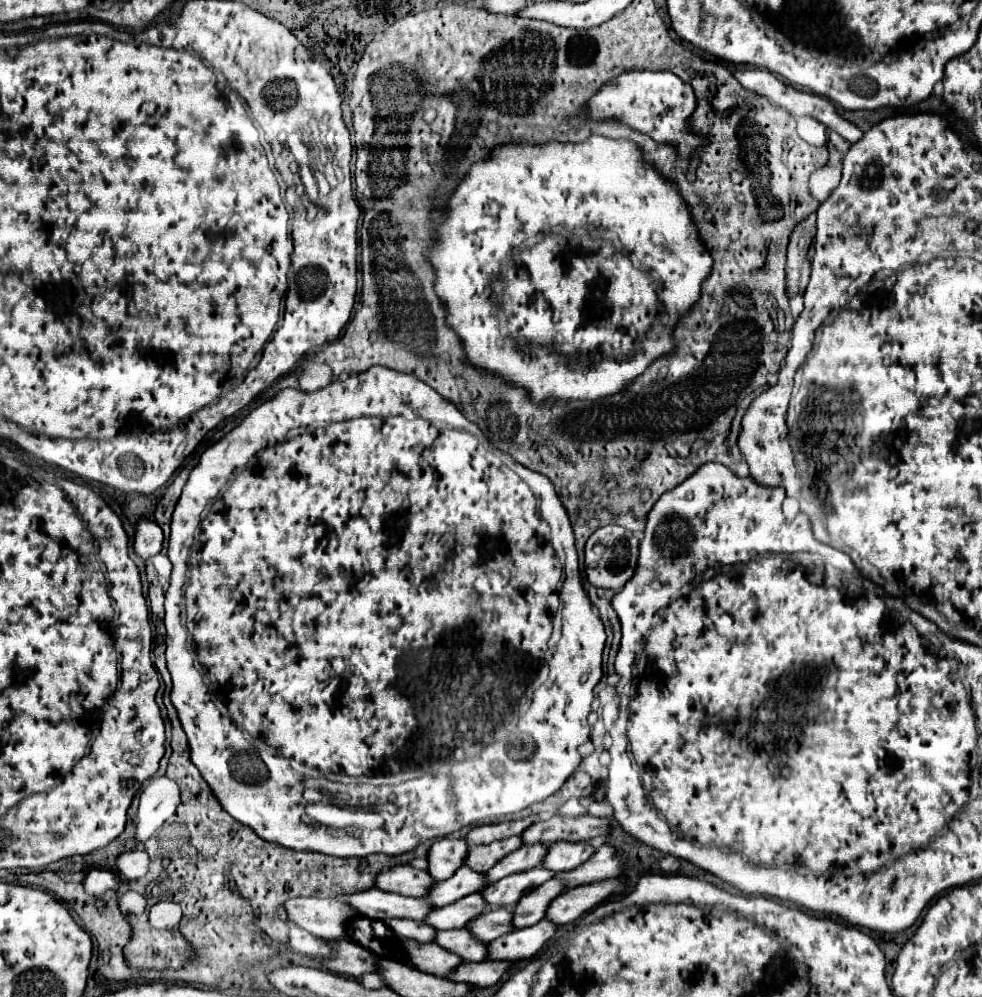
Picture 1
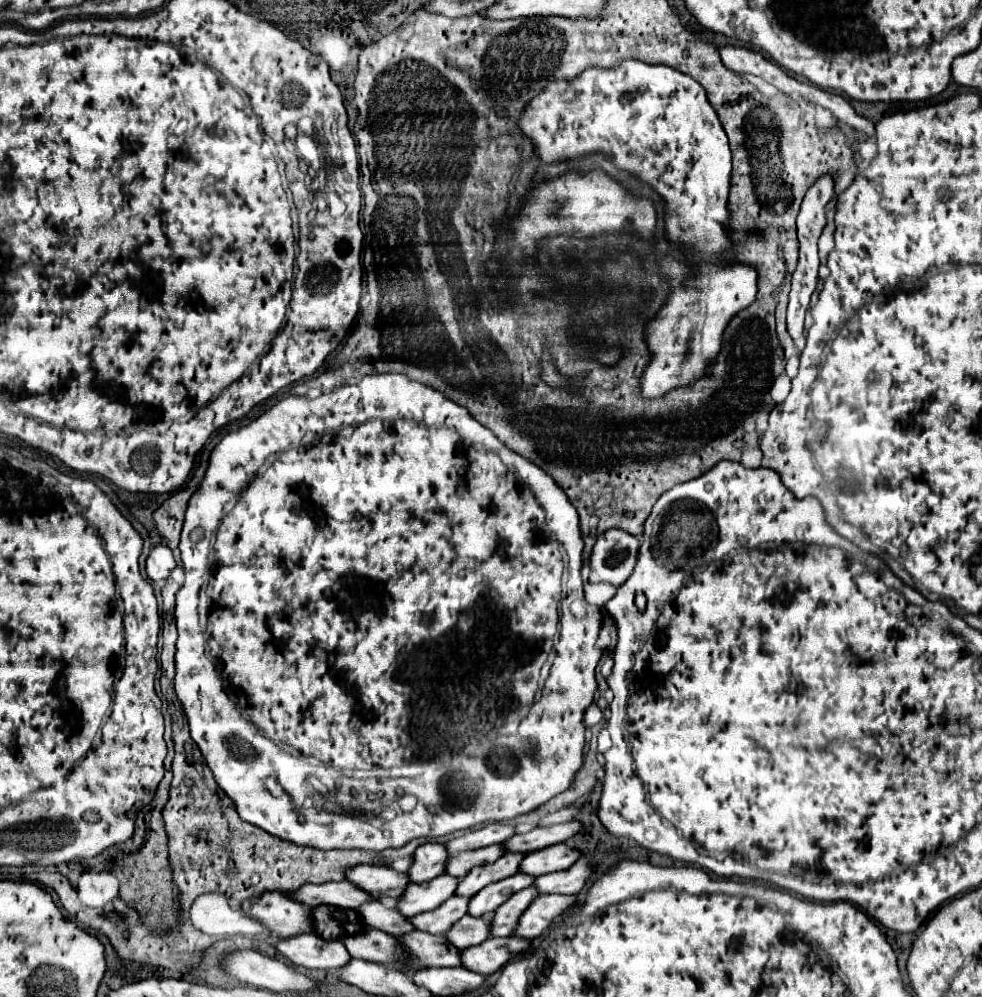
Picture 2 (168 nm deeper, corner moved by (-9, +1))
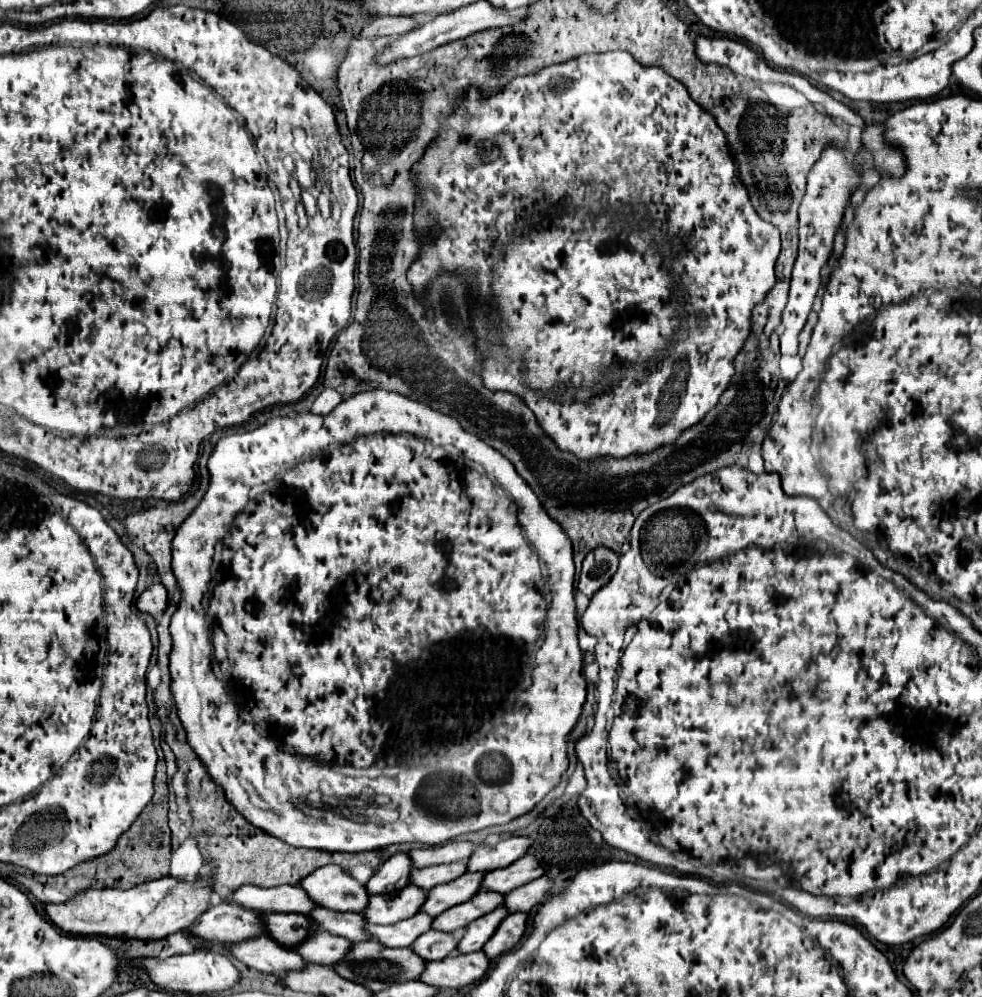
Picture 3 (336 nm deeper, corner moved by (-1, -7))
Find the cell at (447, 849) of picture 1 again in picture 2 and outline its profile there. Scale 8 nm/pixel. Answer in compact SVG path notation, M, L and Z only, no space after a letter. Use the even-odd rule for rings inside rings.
M421 844L413 854L413 864L407 876L415 884L433 880L445 870L445 860L449 860L449 854L443 848L443 844Z

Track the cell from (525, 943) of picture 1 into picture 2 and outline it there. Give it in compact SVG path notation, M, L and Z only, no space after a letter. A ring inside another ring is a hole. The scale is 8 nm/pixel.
M487 938L485 942L477 944L477 946L469 946L465 950L459 952L461 958L461 966L489 976L493 972L497 972L503 964L507 964L511 960L511 954L521 954L523 950L529 948L529 940L521 940L521 938Z

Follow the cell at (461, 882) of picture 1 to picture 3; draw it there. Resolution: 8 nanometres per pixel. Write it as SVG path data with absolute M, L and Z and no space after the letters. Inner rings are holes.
M409 884L397 892L373 896L363 910L363 916L371 924L395 924L417 914L421 902L425 902L425 890L417 890L417 886Z

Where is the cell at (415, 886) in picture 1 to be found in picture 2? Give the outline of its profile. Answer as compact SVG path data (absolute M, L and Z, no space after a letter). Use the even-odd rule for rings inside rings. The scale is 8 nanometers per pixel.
M357 864L345 870L345 880L367 892L371 898L399 898L405 886L409 884L409 878L405 878L405 872L395 872L387 866L369 866L369 864Z

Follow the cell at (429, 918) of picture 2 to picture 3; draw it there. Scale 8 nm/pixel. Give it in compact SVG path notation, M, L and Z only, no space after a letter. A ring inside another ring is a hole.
M417 912L413 918L401 920L391 926L377 926L377 924L367 924L367 932L371 932L373 940L381 942L383 946L411 946L419 934L425 934L429 930L429 922L433 922L433 916Z

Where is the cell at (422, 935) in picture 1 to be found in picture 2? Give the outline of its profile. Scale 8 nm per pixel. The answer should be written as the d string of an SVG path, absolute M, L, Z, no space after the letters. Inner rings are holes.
M373 900L373 902L365 902L357 908L361 920L375 928L375 930L383 930L391 936L399 936L399 934L405 934L405 932L411 932L413 926L409 926L409 922L405 920L405 916L397 914L395 908L387 908L383 906L379 900Z

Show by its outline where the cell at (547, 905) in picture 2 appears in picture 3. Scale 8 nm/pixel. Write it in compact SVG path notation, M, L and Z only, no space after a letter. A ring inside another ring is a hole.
M509 914L497 928L497 932L493 934L493 938L483 946L483 952L489 958L497 958L507 954L509 950L513 950L519 940L525 934L527 928L527 914Z

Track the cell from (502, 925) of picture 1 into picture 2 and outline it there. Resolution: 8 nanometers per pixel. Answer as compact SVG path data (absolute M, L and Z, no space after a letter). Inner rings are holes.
M465 914L445 932L445 940L457 950L465 950L465 946L475 946L485 938L489 938L489 922L483 918L473 918L469 914Z

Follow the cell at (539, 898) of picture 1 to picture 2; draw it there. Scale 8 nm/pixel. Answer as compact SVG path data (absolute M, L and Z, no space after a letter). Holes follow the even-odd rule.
M529 886L513 894L513 898L509 898L505 904L501 904L495 910L495 916L491 918L491 936L509 936L515 930L519 916L525 912L529 902L533 902L533 898L537 898L537 890Z

